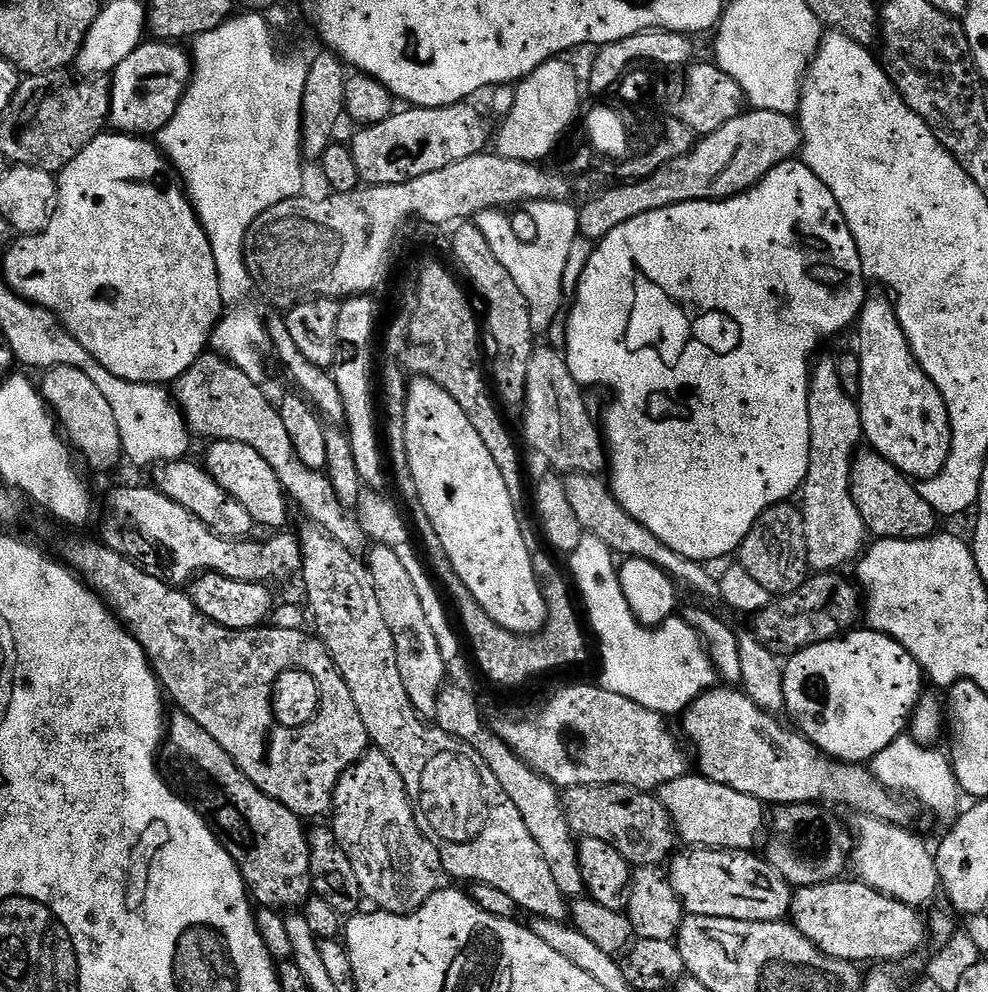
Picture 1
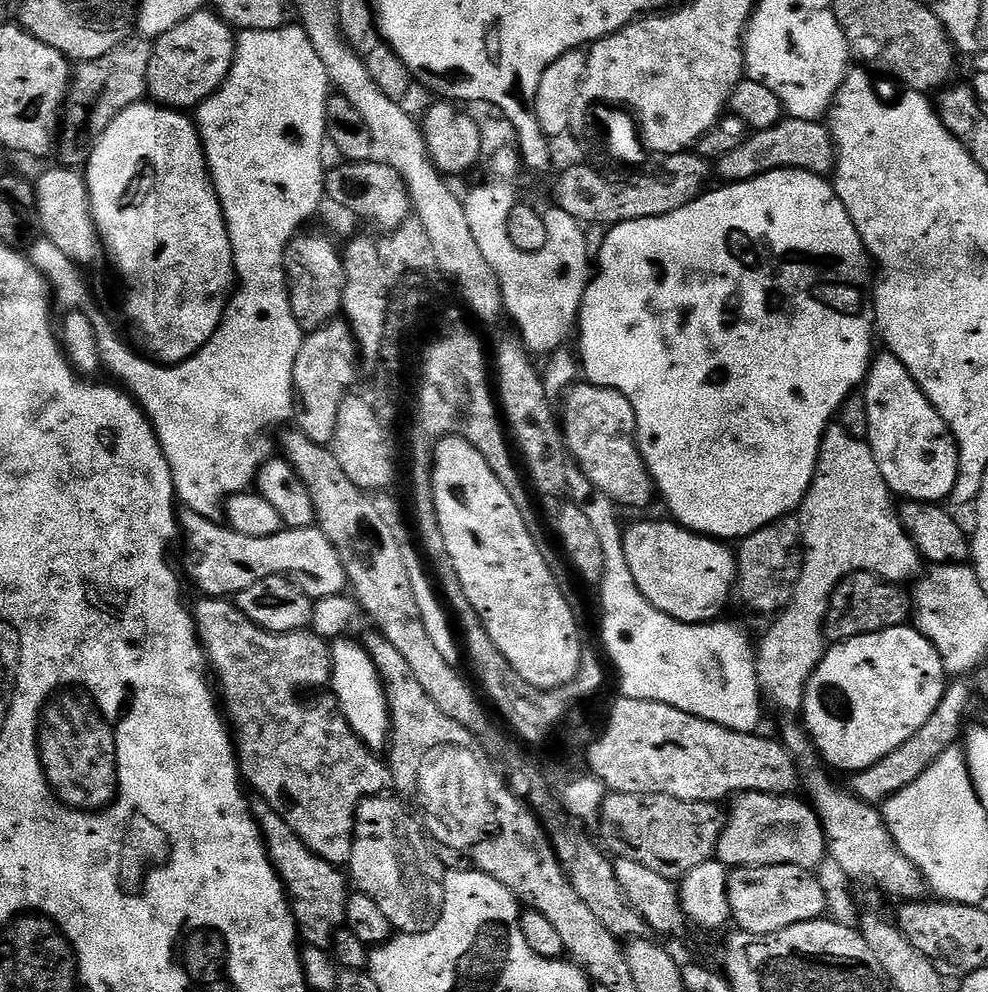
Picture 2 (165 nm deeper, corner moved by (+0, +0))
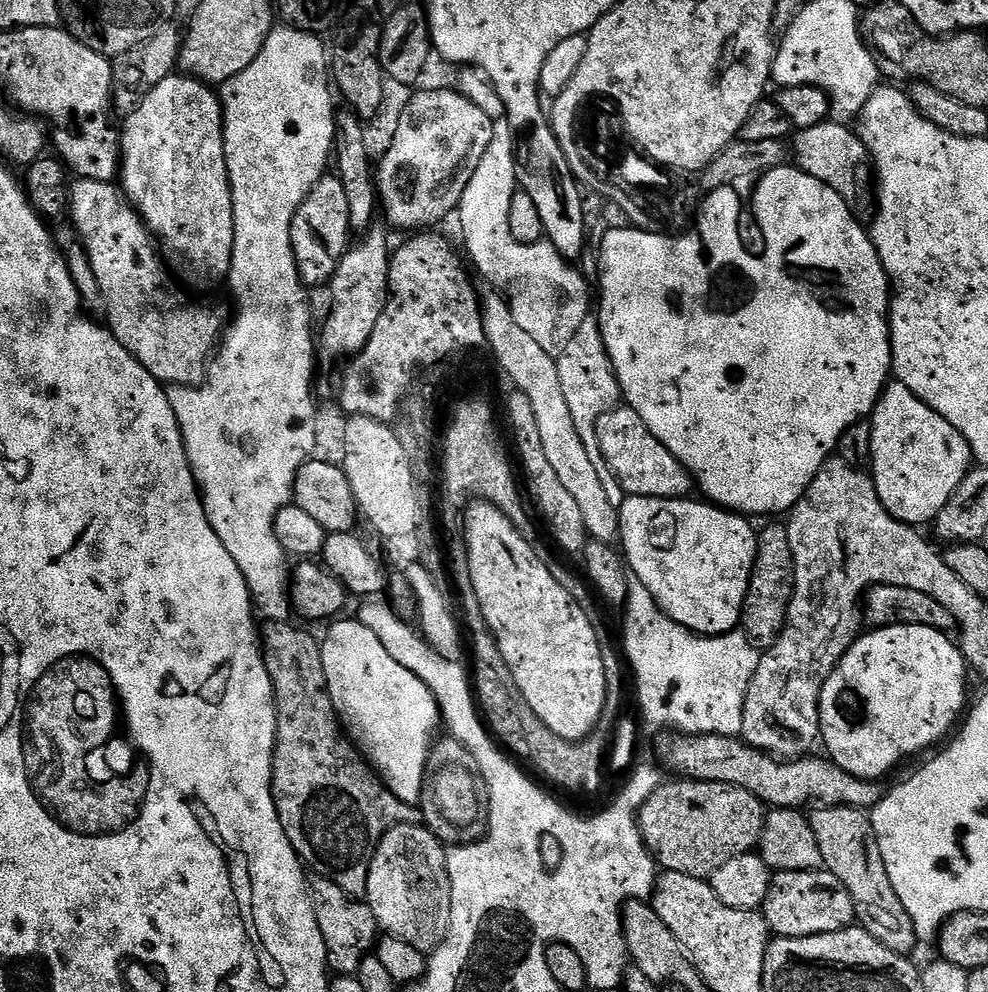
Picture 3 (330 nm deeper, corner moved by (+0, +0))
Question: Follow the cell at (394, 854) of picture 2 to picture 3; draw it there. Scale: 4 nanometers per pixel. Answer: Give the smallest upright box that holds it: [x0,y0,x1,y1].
[366,824,452,953]

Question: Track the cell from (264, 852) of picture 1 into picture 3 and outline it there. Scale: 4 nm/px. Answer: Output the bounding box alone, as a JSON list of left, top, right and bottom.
[310,875,378,976]

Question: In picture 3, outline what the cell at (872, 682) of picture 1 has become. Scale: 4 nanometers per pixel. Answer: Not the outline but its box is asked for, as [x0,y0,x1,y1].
[820,626,970,781]

